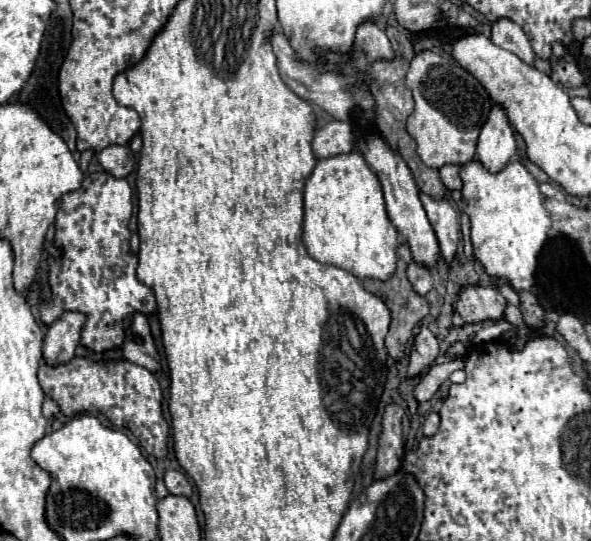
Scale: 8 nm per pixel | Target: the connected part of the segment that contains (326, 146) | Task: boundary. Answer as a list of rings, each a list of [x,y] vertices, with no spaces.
[[[331,121],[325,127],[321,127],[313,137],[313,155],[315,159],[325,159],[341,153],[353,151],[355,135],[353,127],[345,121]]]

